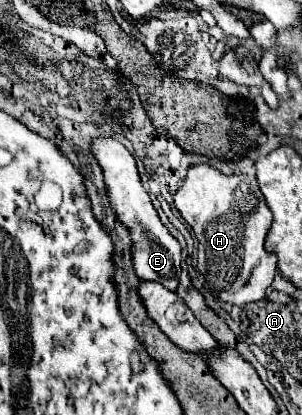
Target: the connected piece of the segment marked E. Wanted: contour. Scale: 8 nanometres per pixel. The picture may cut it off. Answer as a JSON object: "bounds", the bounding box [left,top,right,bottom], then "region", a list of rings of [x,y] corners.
{"bounds":[92,138,182,292],"region":[[[96,138],[92,142],[92,154],[96,156],[98,164],[104,170],[104,182],[108,188],[110,204],[132,234],[132,256],[134,256],[134,270],[140,280],[144,282],[158,282],[164,288],[176,292],[178,290],[178,274],[182,272],[182,248],[178,240],[168,232],[168,228],[162,224],[148,192],[142,186],[140,172],[136,166],[136,158],[116,142],[114,138]]]}

